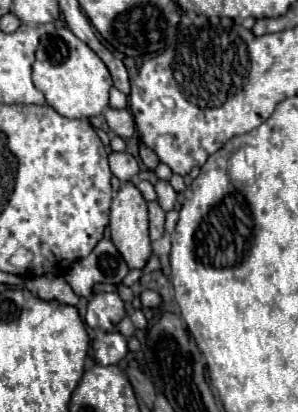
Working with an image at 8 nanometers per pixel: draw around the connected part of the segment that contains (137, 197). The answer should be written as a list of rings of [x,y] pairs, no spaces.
[[[132,181],[124,183],[112,199],[110,231],[112,231],[112,243],[116,245],[116,249],[120,251],[124,261],[128,263],[128,267],[130,269],[144,269],[150,255],[152,255],[152,247],[150,247],[150,239],[148,239],[148,211],[146,211],[144,197],[140,195],[138,187]]]

